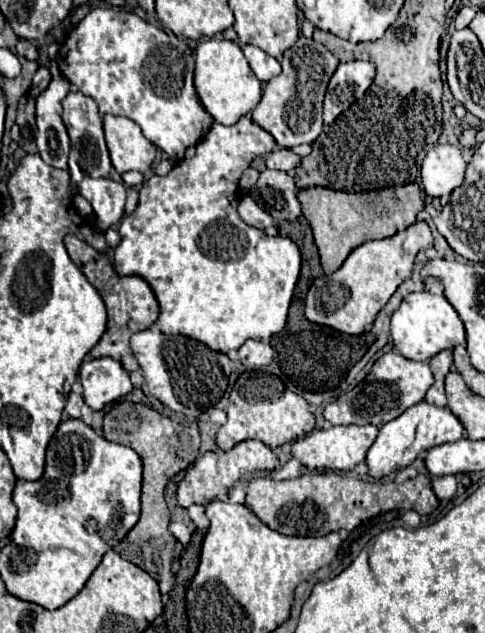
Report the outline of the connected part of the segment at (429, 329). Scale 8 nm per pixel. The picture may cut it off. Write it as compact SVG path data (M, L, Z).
M410 293L404 297L402 305L392 315L392 343L394 347L406 357L414 361L428 361L436 353L444 349L454 349L456 345L466 343L466 331L464 325L456 313L456 309L448 303L444 295L432 295L432 293Z

